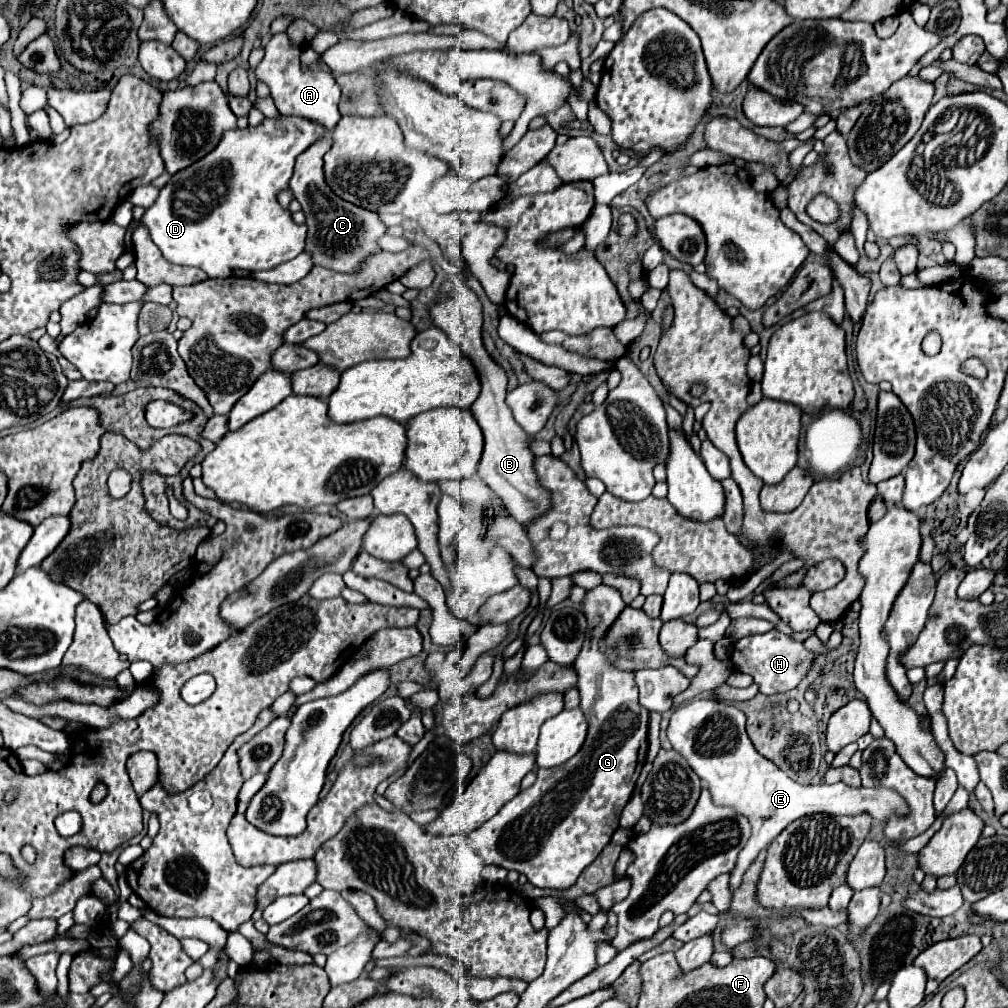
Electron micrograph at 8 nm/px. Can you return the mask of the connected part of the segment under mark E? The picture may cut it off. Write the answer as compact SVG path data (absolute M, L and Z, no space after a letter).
M691 700L679 706L667 728L667 738L675 752L679 752L695 774L705 782L711 792L711 800L717 806L729 806L737 814L745 816L751 824L751 838L737 856L737 864L731 870L729 890L735 892L747 868L757 860L759 852L771 844L793 820L815 812L827 812L833 816L855 816L869 812L873 818L885 822L891 812L905 814L903 798L885 788L851 788L843 782L837 784L799 784L791 780L775 762L761 756L751 744L745 732L745 714L733 706L715 700Z

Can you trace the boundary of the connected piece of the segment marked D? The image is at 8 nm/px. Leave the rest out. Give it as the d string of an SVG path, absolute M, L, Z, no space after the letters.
M279 114L279 118L265 118L259 126L227 130L215 150L211 150L193 166L173 174L171 180L161 188L157 202L145 210L141 220L133 220L131 226L145 226L151 234L151 240L159 246L169 262L197 266L205 270L209 278L229 278L237 268L249 272L269 270L281 262L287 262L303 252L307 226L297 226L291 220L291 212L279 206L277 194L289 188L295 158L325 134L327 130L313 120L283 114Z

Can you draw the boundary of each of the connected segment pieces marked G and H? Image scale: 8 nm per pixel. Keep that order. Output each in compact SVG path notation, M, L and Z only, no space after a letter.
M599 584L593 590L587 590L581 608L587 618L587 632L581 652L575 660L575 668L579 674L577 688L581 692L581 710L589 722L587 738L581 750L573 756L573 760L565 762L557 770L537 770L537 780L527 790L519 792L513 800L509 800L485 826L479 826L469 834L471 846L487 860L487 864L497 864L507 870L517 870L527 876L539 888L569 888L581 870L589 866L599 852L609 844L611 834L619 826L619 812L631 798L639 772L645 764L647 750L647 720L649 712L637 700L637 686L633 682L631 672L617 670L601 652L599 640L613 624L613 618L623 610L625 602L621 594L613 586Z
M769 630L765 634L753 634L747 638L741 638L733 644L731 662L737 672L751 674L753 680L759 684L759 692L763 694L779 694L795 688L801 678L807 674L807 670L813 664L811 652L801 646L801 642L791 640L779 630Z

